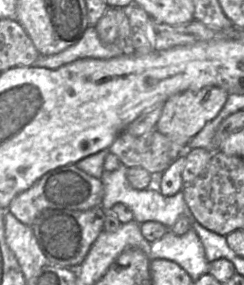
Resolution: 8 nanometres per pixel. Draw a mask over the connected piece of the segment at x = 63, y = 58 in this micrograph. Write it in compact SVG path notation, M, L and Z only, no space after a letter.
M88 26L79 41L65 50L50 56L39 56L32 67L57 69L71 62L93 58L111 59L123 55L118 44L106 44L101 41L94 26Z

